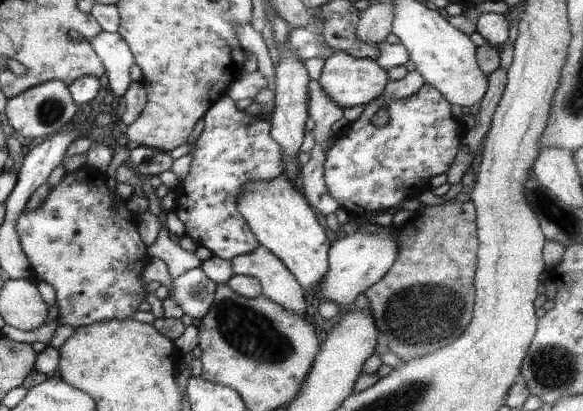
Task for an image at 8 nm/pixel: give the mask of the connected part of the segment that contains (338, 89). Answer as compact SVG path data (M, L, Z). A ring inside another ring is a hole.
M334 50L330 58L325 60L321 77L317 80L323 93L341 109L366 105L373 99L383 96L385 86L390 82L388 72L383 70L373 59L361 59L350 56L343 50Z

